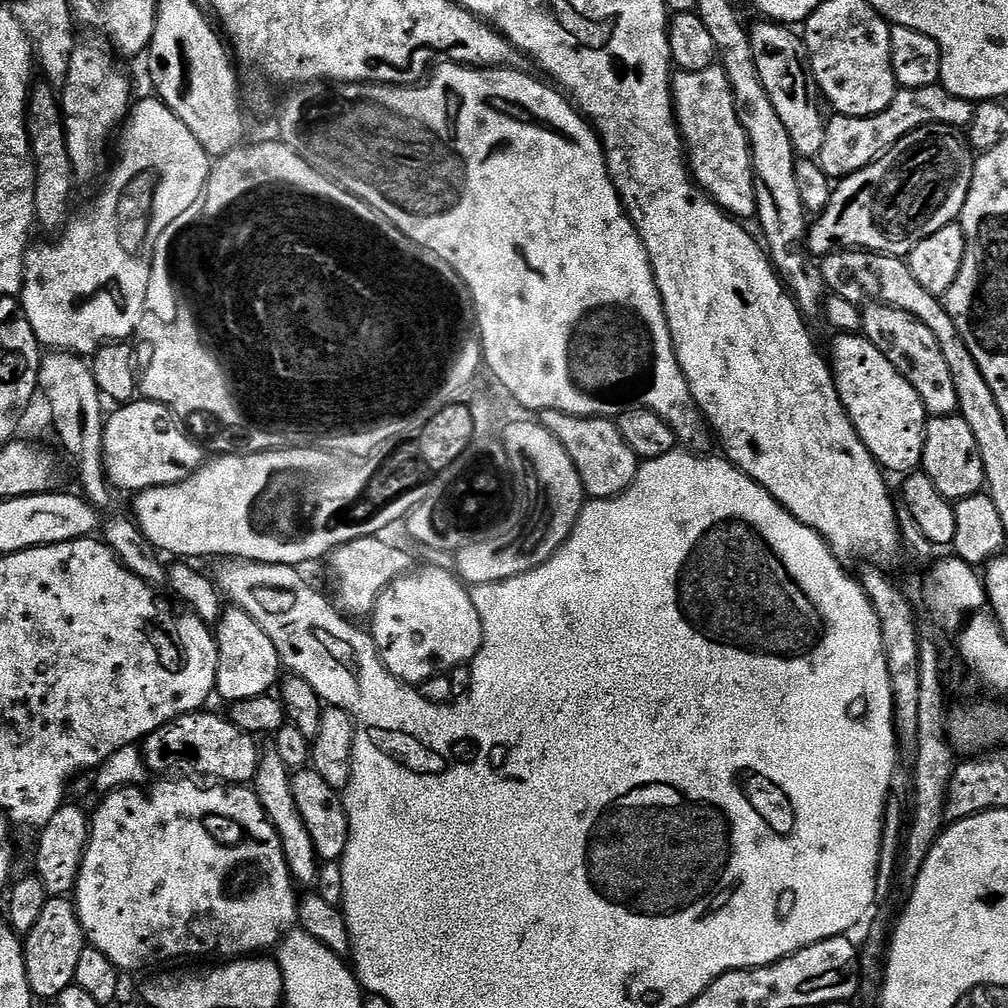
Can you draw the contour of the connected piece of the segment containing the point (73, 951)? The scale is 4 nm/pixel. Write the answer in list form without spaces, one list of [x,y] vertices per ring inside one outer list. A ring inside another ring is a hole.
[[[52,896],[46,906],[42,906],[42,914],[34,928],[23,937],[24,961],[26,974],[32,987],[33,997],[51,1001],[66,986],[70,986],[76,979],[78,970],[78,954],[86,946],[84,928],[76,913],[76,905],[71,899],[63,896]]]

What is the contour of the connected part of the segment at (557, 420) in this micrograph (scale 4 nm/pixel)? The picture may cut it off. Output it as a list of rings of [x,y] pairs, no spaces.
[[[546,410],[539,413],[541,424],[566,446],[566,454],[574,462],[578,474],[582,478],[585,493],[593,500],[605,500],[618,496],[636,483],[636,471],[641,461],[630,450],[626,438],[622,438],[619,423],[615,419],[603,416],[575,416],[562,410]]]

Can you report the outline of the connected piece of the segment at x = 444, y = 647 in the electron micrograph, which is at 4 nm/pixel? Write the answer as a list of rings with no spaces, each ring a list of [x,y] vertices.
[[[433,566],[425,567],[399,576],[384,589],[370,613],[370,635],[386,670],[390,670],[396,680],[413,686],[424,684],[435,676],[450,674],[463,664],[471,665],[484,646],[482,618],[478,618],[478,610],[474,610],[471,591],[453,573]]]

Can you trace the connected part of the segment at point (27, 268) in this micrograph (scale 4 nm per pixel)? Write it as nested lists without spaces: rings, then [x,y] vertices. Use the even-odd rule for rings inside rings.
[[[158,98],[152,100],[138,99],[131,105],[127,119],[124,120],[122,127],[119,129],[120,149],[116,152],[116,165],[109,167],[106,172],[108,181],[104,184],[104,189],[96,196],[96,201],[89,206],[85,212],[80,212],[71,217],[58,238],[53,244],[40,244],[29,247],[28,259],[24,261],[24,286],[20,289],[18,297],[19,303],[24,303],[23,319],[30,322],[30,326],[34,330],[34,334],[39,338],[41,345],[45,349],[55,350],[58,352],[70,352],[85,358],[91,357],[101,348],[102,345],[109,342],[124,342],[129,339],[128,335],[135,333],[140,326],[142,314],[146,311],[146,305],[150,300],[150,289],[152,286],[152,254],[157,242],[165,235],[164,232],[168,227],[175,225],[184,219],[190,210],[189,204],[193,200],[197,200],[198,195],[204,195],[204,189],[208,187],[208,174],[212,171],[214,164],[208,155],[208,151],[202,146],[202,142],[198,140],[196,135],[192,133],[186,126],[186,122],[182,122],[182,118],[178,118],[178,114],[174,114],[174,110],[167,108]]]

